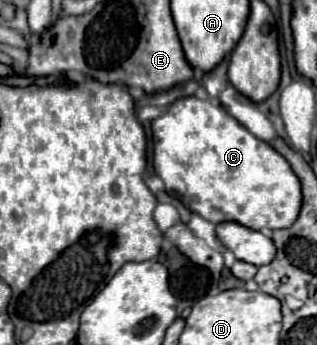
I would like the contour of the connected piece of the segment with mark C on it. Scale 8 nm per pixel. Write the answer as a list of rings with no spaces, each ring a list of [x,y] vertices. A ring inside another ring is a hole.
[[[187,96],[175,100],[159,118],[151,122],[153,130],[153,168],[163,180],[169,196],[183,202],[183,206],[201,218],[219,224],[225,220],[241,222],[253,230],[289,228],[301,208],[301,184],[289,162],[275,152],[267,142],[253,136],[215,100],[201,100]]]

